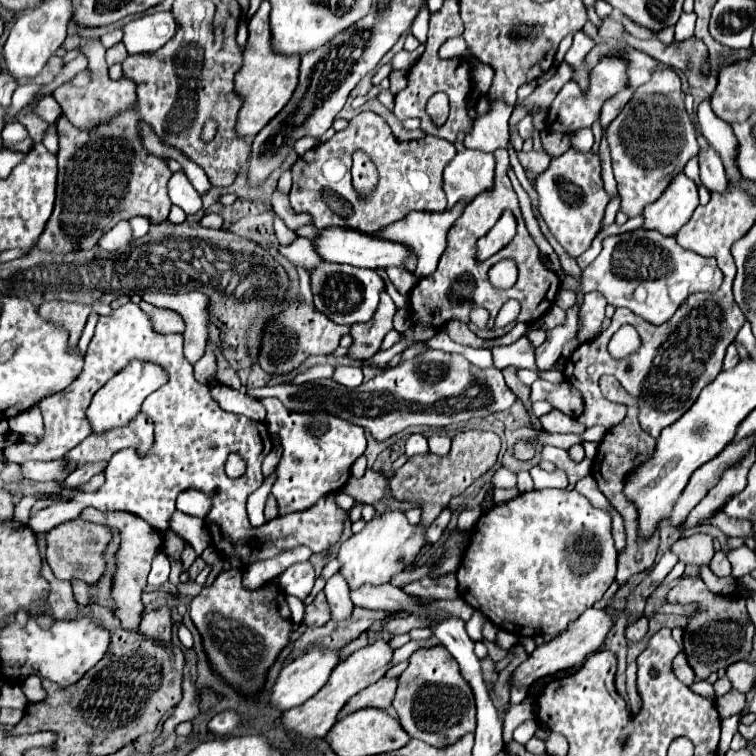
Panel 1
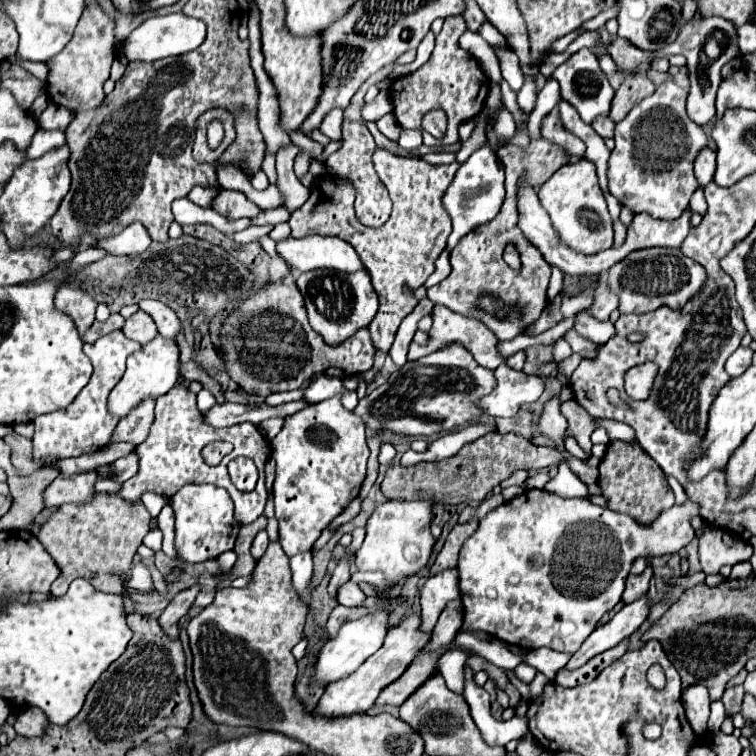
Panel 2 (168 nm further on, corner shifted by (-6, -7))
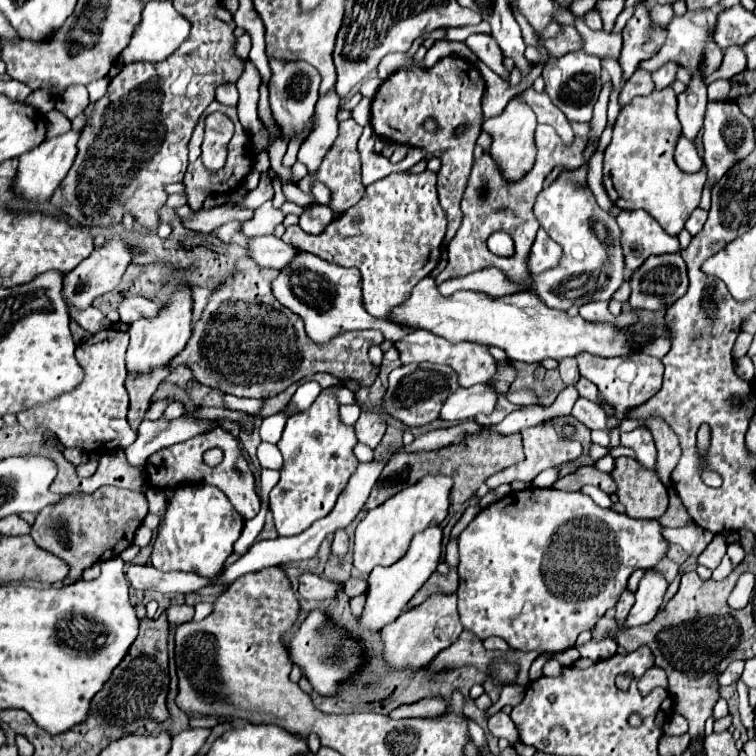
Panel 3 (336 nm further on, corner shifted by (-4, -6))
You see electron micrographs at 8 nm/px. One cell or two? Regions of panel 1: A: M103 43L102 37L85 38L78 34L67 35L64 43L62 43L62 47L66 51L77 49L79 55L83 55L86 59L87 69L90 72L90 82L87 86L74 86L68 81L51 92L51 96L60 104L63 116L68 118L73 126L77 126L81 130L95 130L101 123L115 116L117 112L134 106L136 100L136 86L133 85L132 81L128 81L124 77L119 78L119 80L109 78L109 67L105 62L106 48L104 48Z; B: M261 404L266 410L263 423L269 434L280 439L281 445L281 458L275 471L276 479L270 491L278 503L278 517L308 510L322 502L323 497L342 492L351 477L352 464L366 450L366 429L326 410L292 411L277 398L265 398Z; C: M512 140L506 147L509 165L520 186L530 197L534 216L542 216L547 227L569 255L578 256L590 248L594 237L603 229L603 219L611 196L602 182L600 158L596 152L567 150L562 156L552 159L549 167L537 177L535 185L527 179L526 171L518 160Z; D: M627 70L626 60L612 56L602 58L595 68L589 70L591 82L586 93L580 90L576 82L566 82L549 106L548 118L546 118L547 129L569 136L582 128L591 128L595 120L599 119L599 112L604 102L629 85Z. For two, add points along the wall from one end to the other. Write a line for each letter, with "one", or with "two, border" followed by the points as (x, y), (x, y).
A: one
B: one
C: two, border (534, 185), (533, 187), (537, 195), (537, 209), (540, 214)
D: one

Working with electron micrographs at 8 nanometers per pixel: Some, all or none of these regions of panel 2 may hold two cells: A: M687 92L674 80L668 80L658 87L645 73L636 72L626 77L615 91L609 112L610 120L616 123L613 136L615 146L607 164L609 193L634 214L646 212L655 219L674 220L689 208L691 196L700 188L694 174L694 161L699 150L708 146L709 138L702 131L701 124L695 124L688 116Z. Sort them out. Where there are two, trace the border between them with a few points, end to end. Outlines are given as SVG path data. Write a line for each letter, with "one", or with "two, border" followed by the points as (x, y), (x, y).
A: two, border (656, 86), (648, 96), (642, 98), (616, 123)

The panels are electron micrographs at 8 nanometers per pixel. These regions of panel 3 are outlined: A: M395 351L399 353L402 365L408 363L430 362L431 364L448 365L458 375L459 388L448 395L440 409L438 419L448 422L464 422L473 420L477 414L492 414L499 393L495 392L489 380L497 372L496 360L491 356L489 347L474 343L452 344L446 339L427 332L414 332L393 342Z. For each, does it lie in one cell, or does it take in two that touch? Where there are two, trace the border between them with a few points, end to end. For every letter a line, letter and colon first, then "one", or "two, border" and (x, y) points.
A: two, border (488, 383), (475, 383), (469, 387), (459, 387)

